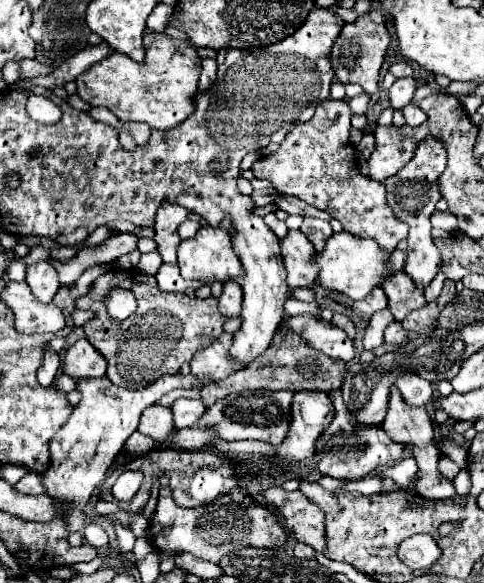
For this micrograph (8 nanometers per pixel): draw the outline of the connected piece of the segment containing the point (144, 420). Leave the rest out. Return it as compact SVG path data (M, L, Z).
M151 405L149 409L145 409L141 413L141 421L139 421L139 433L149 435L155 441L167 441L173 433L175 425L173 425L173 417L171 417L171 409L169 407L161 407L161 405Z

